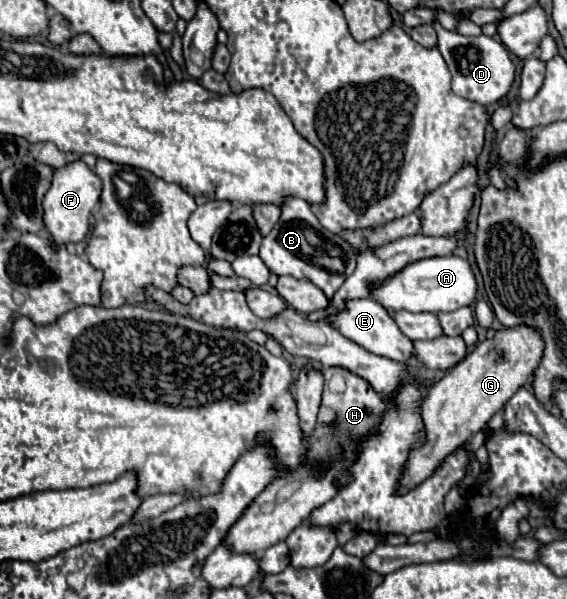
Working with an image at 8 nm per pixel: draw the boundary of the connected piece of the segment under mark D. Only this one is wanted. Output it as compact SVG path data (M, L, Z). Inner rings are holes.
M432 22L432 26L438 34L440 52L452 72L452 92L456 96L462 96L466 100L486 106L502 100L508 94L514 82L514 62L510 60L510 52L500 40L484 34L480 36L454 34L450 30L444 30L440 22Z

